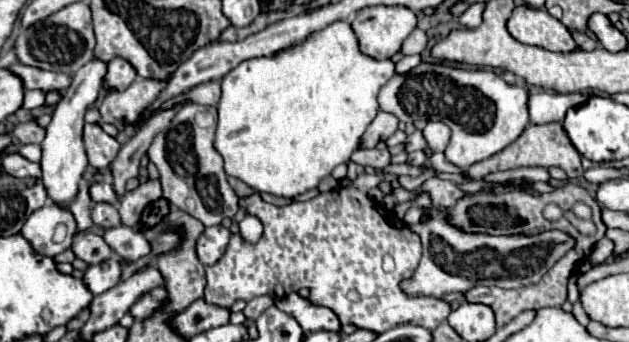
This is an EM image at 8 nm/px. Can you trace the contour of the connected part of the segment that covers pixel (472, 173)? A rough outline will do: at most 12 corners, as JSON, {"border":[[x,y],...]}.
{"border":[[560,122],[530,124],[506,150],[472,164],[480,180],[512,168],[558,166],[580,178],[580,154]]}

